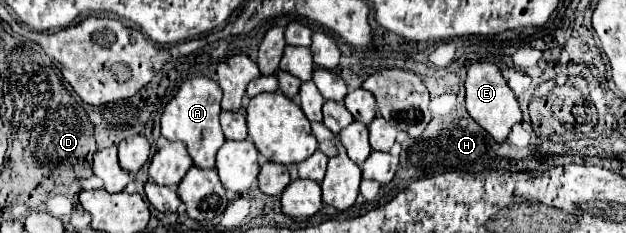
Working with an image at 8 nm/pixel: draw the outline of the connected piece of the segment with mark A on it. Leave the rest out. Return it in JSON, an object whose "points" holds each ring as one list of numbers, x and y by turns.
{"points":[[194,77,182,83,176,97,166,105,162,113,162,137,166,137,168,141,182,141,188,147,194,165,202,169,214,167,216,153,226,141,218,121,220,99,222,99,222,89,216,81,208,77]]}

